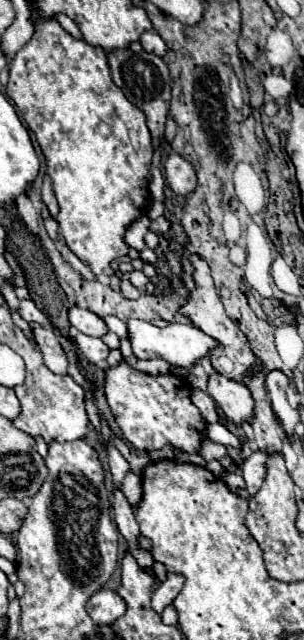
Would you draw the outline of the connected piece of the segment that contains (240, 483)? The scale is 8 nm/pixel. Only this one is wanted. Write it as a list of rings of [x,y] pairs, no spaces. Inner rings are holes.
[[[226,472],[222,478],[232,492],[245,488],[245,481],[242,476],[232,472]]]

